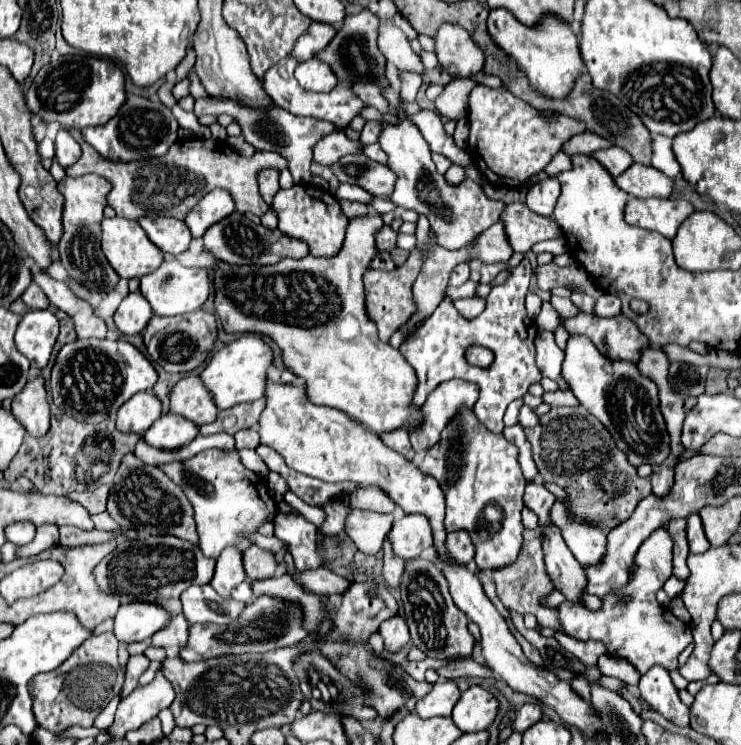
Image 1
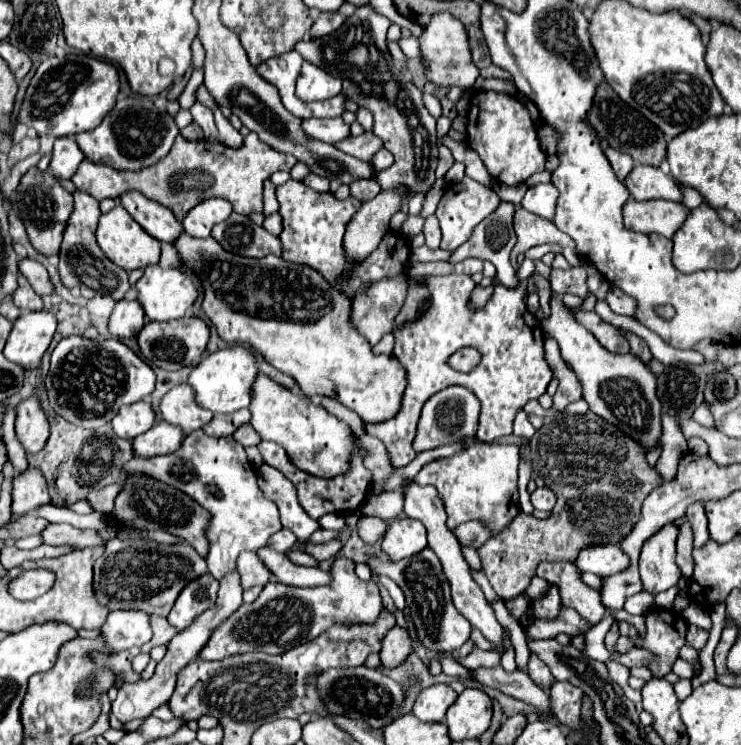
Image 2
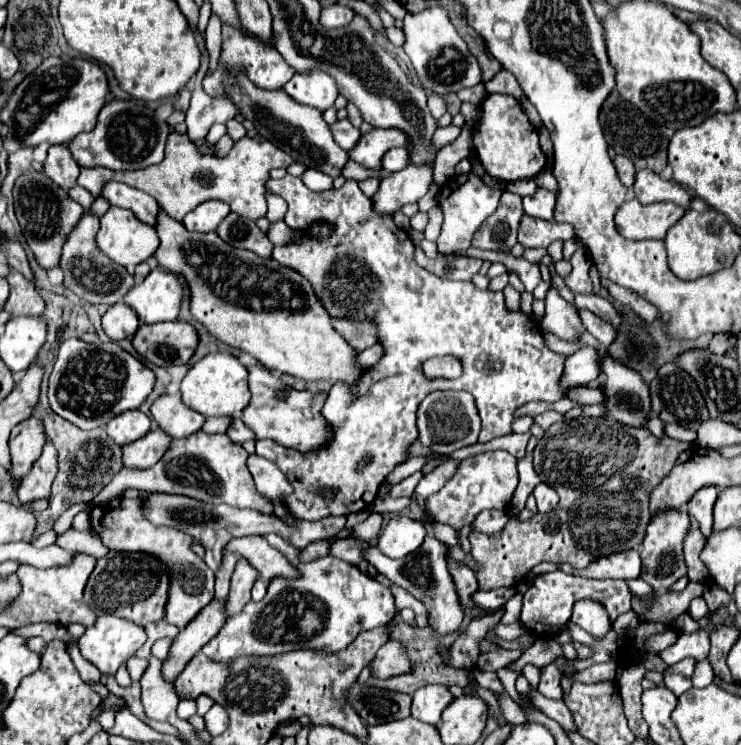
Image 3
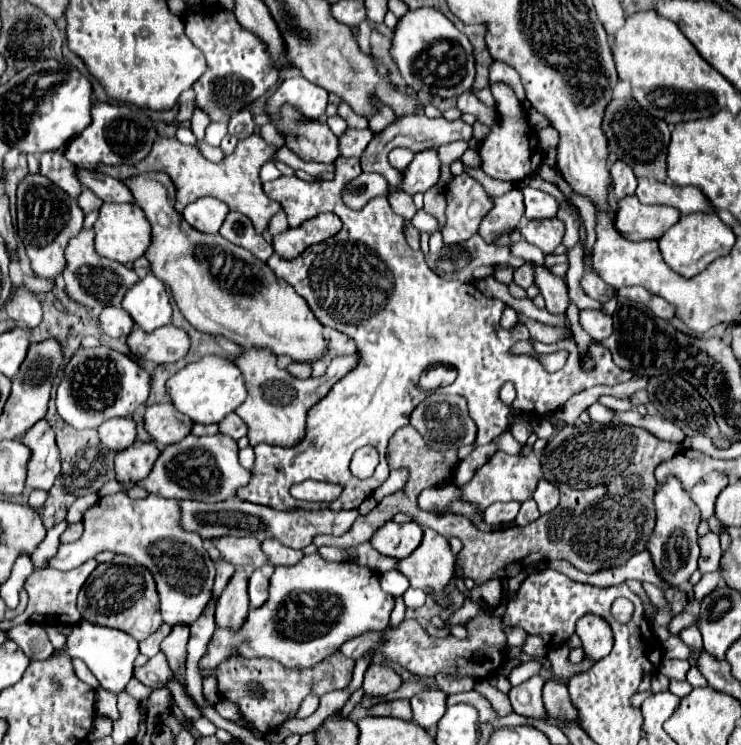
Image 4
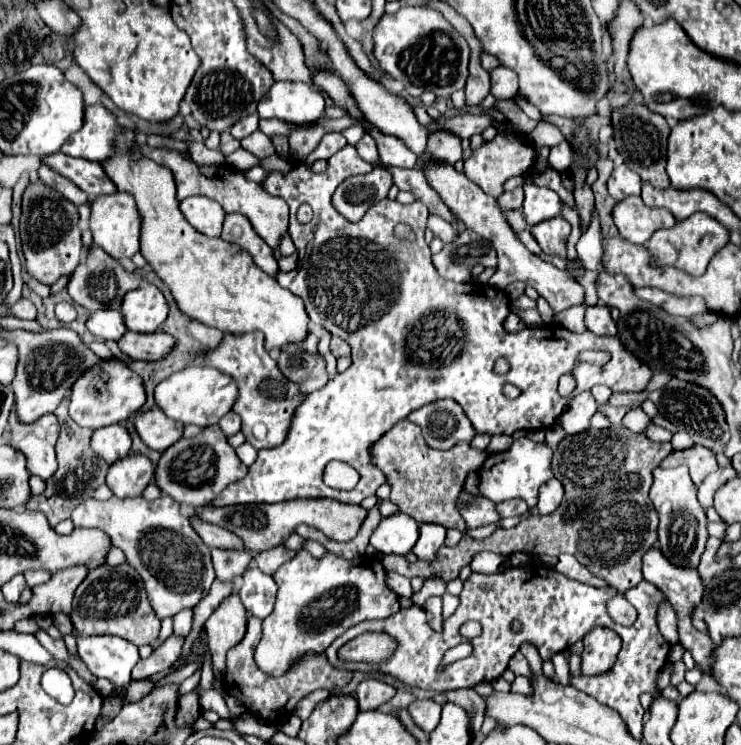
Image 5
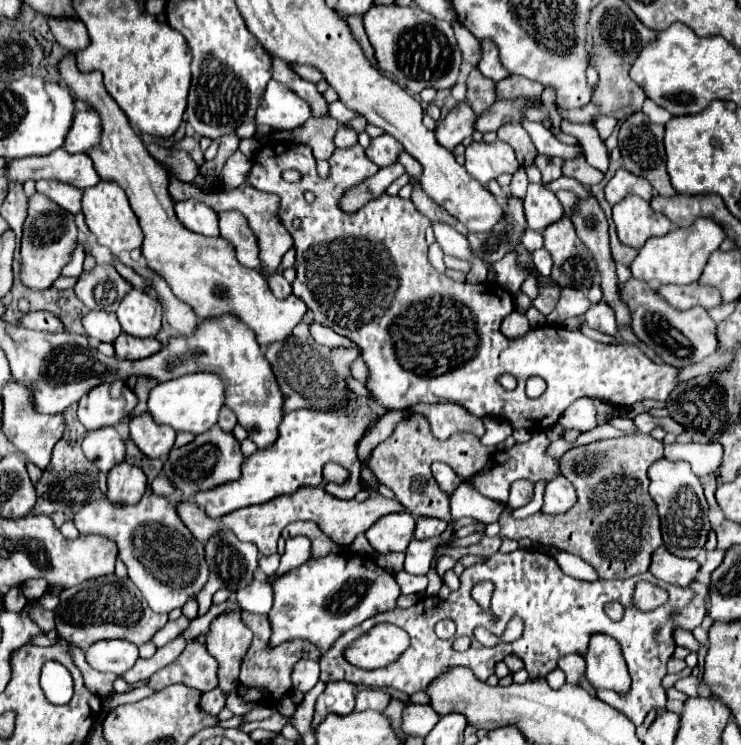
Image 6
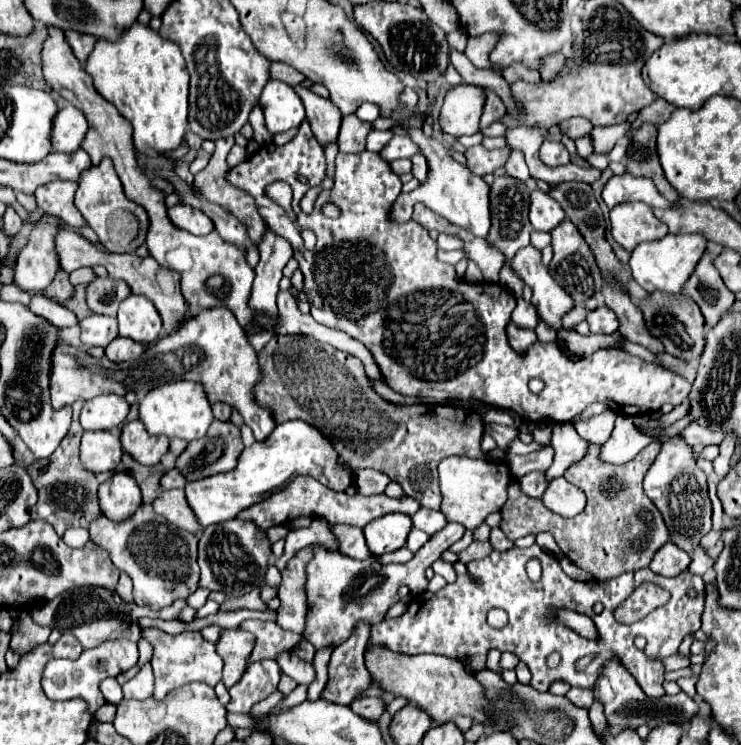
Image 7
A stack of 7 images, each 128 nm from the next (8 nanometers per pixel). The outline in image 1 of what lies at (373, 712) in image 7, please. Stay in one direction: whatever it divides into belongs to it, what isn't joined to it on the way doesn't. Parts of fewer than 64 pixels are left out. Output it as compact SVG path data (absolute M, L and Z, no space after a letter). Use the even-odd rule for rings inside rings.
M394 616L392 620L386 620L382 626L380 626L380 634L384 638L384 646L388 652L398 652L400 648L404 648L410 640L410 634L408 634L408 624L404 618L400 616Z

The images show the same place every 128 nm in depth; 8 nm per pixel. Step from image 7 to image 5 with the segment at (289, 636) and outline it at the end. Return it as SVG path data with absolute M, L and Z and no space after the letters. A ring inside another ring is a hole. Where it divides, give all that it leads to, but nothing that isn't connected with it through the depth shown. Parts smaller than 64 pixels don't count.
M250 616L244 640L236 648L232 648L228 652L228 660L226 660L226 666L228 666L226 690L234 698L238 698L252 714L258 714L260 718L264 718L270 724L280 724L284 718L288 718L292 714L292 710L296 708L298 700L304 698L308 692L314 692L318 688L336 690L336 688L348 684L350 678L352 678L350 672L332 668L328 664L326 656L320 654L320 652L306 652L282 676L264 674L264 672L260 672L260 668L256 668L256 662L254 662L254 648L260 642L260 636L262 636L262 620L256 618L256 616Z

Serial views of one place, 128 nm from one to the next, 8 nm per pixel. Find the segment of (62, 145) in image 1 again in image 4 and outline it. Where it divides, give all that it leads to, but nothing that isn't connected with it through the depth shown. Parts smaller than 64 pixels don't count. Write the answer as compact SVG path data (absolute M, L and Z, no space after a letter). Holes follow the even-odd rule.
M60 150L46 152L40 156L40 174L52 180L58 188L62 188L72 198L78 198L82 192L82 186L74 174L74 166L64 158Z

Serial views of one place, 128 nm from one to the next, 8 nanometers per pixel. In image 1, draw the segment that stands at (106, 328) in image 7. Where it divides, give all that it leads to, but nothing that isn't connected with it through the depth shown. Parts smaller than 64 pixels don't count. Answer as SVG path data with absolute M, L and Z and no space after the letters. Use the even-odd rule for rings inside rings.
M128 294L114 314L116 328L122 334L140 334L150 318L152 308L148 308L148 302L144 300L142 294Z

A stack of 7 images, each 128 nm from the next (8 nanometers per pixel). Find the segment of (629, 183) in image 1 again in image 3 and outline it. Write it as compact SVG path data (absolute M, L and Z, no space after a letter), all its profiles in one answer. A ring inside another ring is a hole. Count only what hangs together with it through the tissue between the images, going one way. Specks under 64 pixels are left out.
M640 170L636 174L636 184L634 184L634 194L640 204L654 204L654 202L674 202L682 208L690 208L690 194L676 182L664 180L656 172Z

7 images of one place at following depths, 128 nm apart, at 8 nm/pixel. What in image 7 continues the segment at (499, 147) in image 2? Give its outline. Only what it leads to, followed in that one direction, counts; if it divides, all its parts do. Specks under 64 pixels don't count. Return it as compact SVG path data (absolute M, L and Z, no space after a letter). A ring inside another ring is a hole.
M492 32L492 34L482 34L478 38L468 38L468 44L466 44L466 50L464 54L468 56L468 60L474 64L474 66L480 66L480 68L490 68L490 60L488 60L488 54L492 52L492 48L498 44L500 40L500 34L498 32ZM472 146L472 148L466 150L468 168L476 176L492 174L498 166L504 166L504 162L508 160L508 156L510 156L510 148L504 148L504 150L486 150L482 146Z

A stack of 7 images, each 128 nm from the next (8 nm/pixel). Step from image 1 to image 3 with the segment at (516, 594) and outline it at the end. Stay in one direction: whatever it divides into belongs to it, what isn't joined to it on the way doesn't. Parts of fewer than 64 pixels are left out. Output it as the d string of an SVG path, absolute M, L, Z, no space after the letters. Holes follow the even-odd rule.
M576 418L568 422L552 424L546 436L538 440L534 448L534 470L542 482L552 486L560 502L542 518L530 518L526 522L516 522L516 516L504 526L502 532L488 536L480 532L470 532L472 558L478 564L474 570L480 590L494 590L502 586L516 586L532 566L540 562L568 562L574 568L586 568L600 556L618 554L642 546L646 536L646 526L650 524L650 492L660 484L660 480L672 470L680 452L688 450L688 442L678 442L672 438L656 438L648 428L634 428L616 422L614 418Z

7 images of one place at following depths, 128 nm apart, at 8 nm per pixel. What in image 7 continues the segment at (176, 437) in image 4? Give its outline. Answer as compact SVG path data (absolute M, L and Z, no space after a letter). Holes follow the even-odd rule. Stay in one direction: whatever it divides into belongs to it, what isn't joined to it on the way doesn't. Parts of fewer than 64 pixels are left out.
M134 420L122 428L122 450L144 466L156 466L160 458L168 452L170 440L164 436L148 436L144 426Z

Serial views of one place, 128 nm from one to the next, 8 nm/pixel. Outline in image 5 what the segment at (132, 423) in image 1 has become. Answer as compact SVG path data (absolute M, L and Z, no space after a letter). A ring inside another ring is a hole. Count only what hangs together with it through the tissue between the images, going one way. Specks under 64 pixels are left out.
M114 424L114 426L104 426L94 430L92 434L92 450L106 462L114 464L116 460L122 460L130 454L130 434L126 428Z

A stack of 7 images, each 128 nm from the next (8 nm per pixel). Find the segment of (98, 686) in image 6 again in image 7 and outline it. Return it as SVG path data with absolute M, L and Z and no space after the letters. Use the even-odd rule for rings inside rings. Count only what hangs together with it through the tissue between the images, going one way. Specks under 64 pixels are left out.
M110 678L110 680L104 680L102 684L100 684L100 690L102 690L102 694L104 694L104 698L110 702L110 704L120 704L122 702L122 698L124 698L124 694L122 694L122 688L120 688L120 684L116 682L116 678Z

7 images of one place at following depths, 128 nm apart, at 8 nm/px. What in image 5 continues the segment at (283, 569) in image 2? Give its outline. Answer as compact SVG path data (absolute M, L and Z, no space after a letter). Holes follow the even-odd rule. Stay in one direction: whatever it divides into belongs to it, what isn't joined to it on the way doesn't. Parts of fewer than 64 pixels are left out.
M196 512L190 516L190 524L196 530L196 534L204 540L206 546L212 546L212 548L244 548L242 540L236 534L216 526L216 524L204 522Z

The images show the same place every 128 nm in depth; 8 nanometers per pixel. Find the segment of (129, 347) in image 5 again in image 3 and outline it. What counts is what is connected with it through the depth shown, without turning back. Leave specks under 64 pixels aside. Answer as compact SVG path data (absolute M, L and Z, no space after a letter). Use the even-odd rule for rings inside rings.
M180 320L168 324L142 324L134 338L134 350L156 366L186 364L198 346L196 330Z

